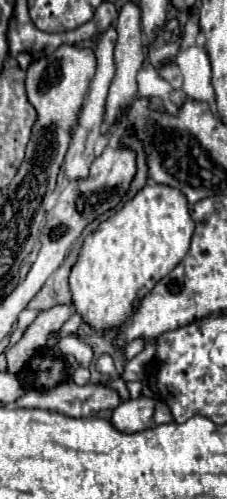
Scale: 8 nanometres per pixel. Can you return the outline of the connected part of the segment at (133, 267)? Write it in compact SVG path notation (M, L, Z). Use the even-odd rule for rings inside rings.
M146 185L132 201L128 201L114 217L104 221L92 235L84 239L80 249L80 257L70 273L70 291L72 291L72 305L76 313L96 331L110 331L120 329L134 309L140 305L144 295L148 295L154 285L164 279L188 253L190 237L194 233L194 221L188 213L186 197L174 187L166 185Z

